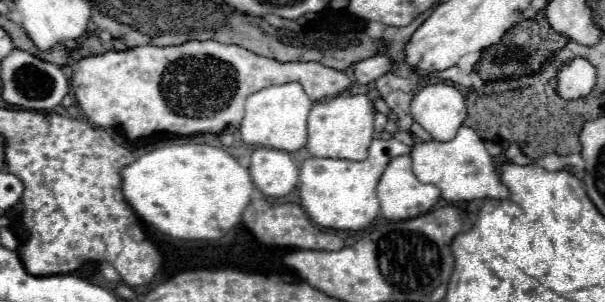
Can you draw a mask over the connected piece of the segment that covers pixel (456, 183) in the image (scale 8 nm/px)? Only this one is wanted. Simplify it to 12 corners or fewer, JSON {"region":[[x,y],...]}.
{"region":[[482,138],[412,148],[416,178],[446,202],[508,198]]}

